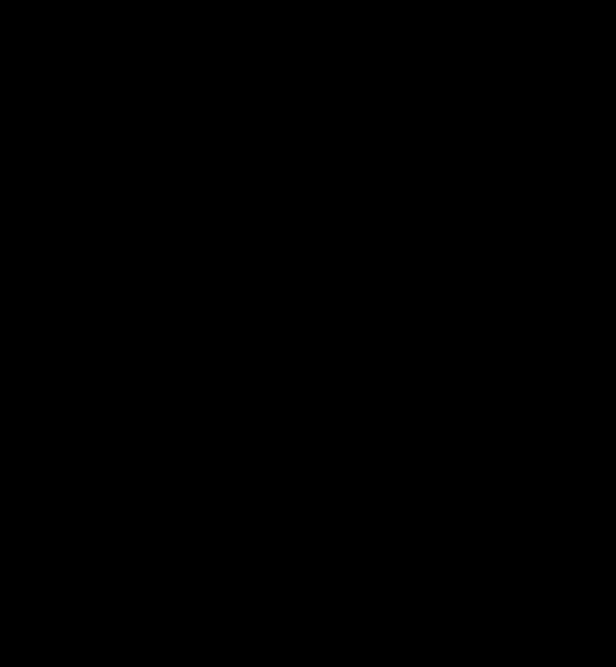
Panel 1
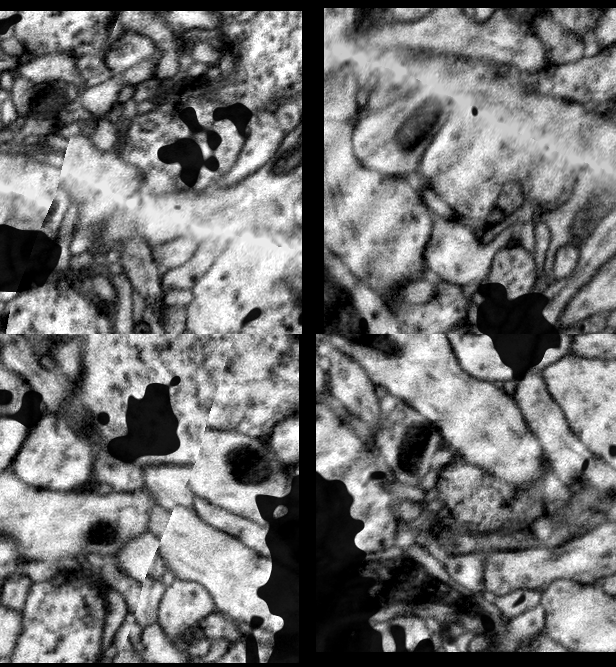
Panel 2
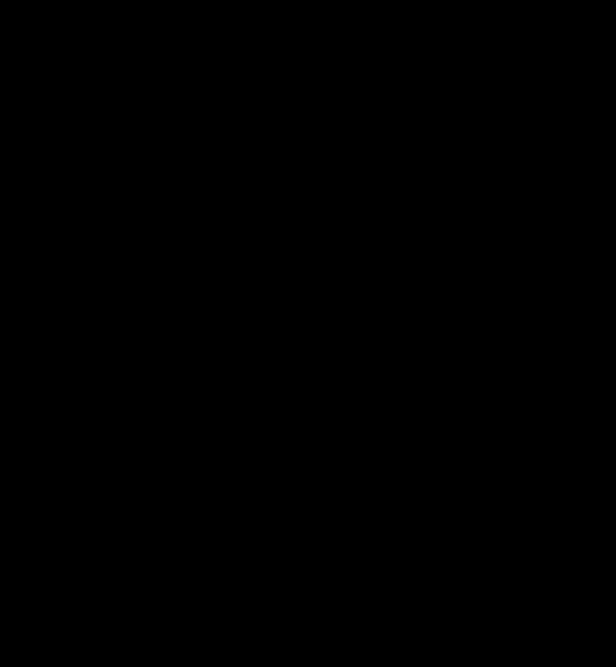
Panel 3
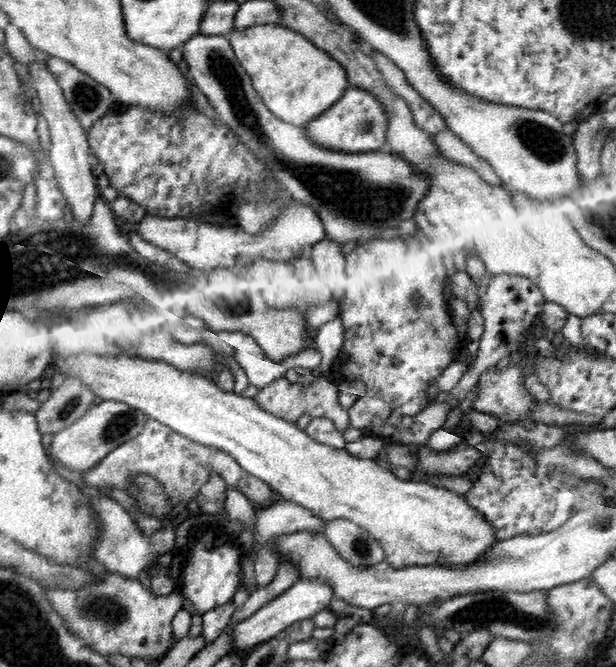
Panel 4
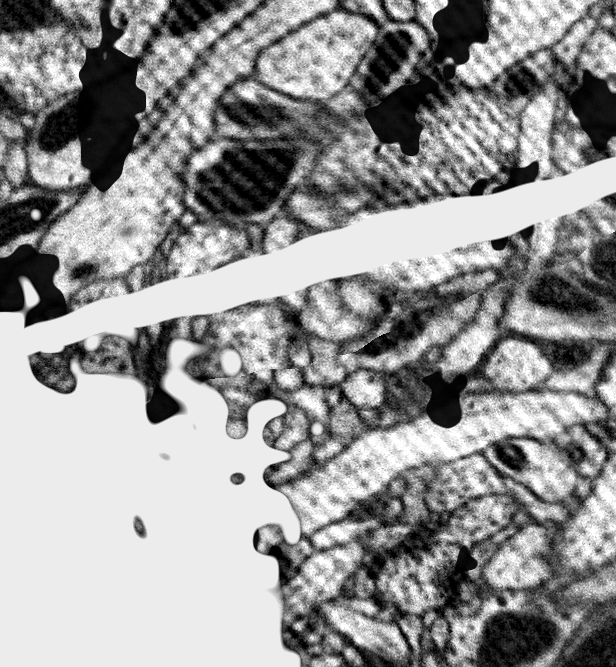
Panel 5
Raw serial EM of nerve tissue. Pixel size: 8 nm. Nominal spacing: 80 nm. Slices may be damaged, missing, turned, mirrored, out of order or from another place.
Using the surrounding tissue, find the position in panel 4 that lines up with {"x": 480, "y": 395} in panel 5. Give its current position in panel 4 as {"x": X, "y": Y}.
{"x": 160, "y": 360}

